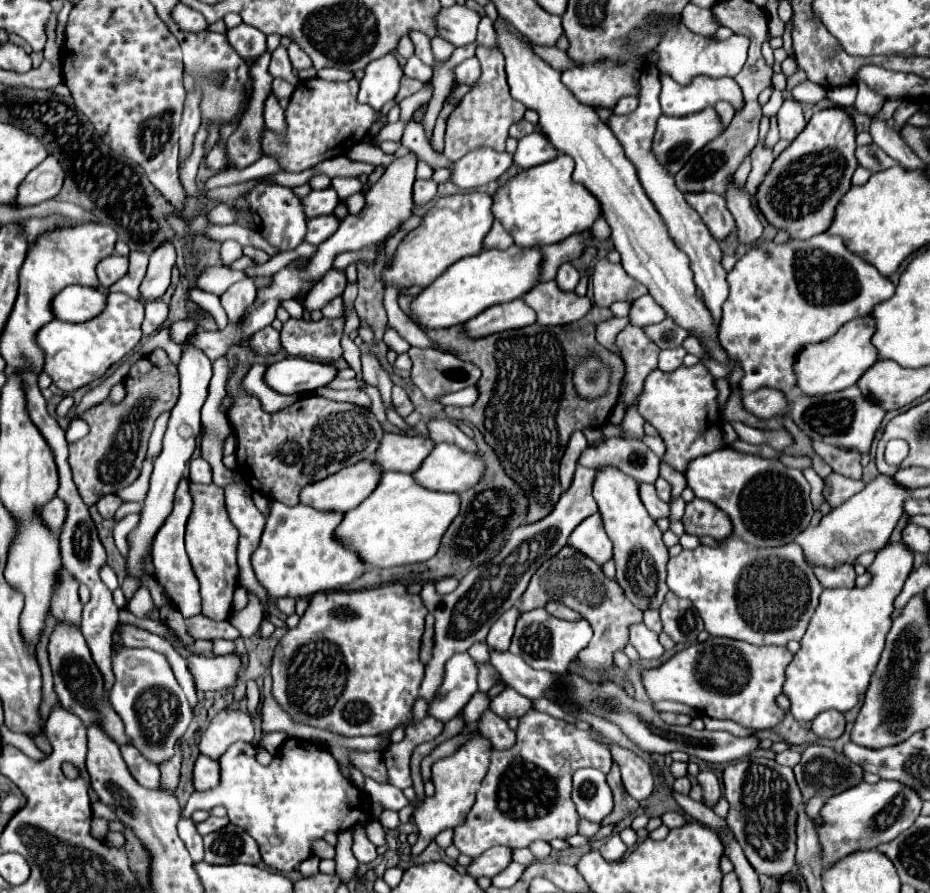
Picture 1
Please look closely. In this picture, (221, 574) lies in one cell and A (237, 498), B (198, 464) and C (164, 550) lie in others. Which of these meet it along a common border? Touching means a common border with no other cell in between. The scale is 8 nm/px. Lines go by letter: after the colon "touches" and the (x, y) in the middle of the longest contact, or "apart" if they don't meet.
A: touches (238, 534)
B: touches (201, 483)
C: touches (187, 553)

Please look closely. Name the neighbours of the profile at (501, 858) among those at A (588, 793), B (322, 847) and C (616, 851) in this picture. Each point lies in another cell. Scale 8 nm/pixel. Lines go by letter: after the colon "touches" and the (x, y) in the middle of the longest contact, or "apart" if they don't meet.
A: apart
B: apart
C: apart

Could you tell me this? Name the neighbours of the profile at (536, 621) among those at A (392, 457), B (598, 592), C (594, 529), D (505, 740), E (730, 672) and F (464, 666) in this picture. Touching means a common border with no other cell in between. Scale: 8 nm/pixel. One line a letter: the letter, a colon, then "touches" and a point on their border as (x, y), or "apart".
A: apart
B: touches (591, 637)
C: apart
D: apart
E: apart
F: apart

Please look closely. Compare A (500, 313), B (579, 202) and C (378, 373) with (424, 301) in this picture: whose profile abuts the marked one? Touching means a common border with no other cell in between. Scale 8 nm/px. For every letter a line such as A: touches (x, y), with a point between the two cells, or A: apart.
A: touches (491, 306)
B: touches (525, 248)
C: apart

